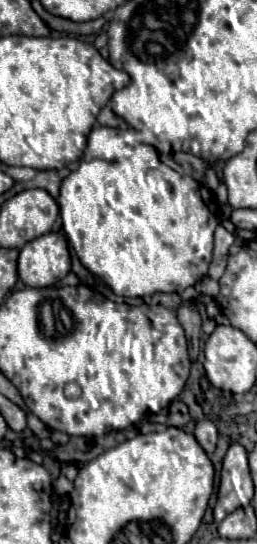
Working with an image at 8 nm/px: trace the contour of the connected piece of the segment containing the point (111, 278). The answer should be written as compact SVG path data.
M99 125L89 133L79 169L61 185L63 231L81 263L99 275L115 295L181 293L207 275L213 231L219 223L215 195L167 166L135 133L135 129L121 131Z

